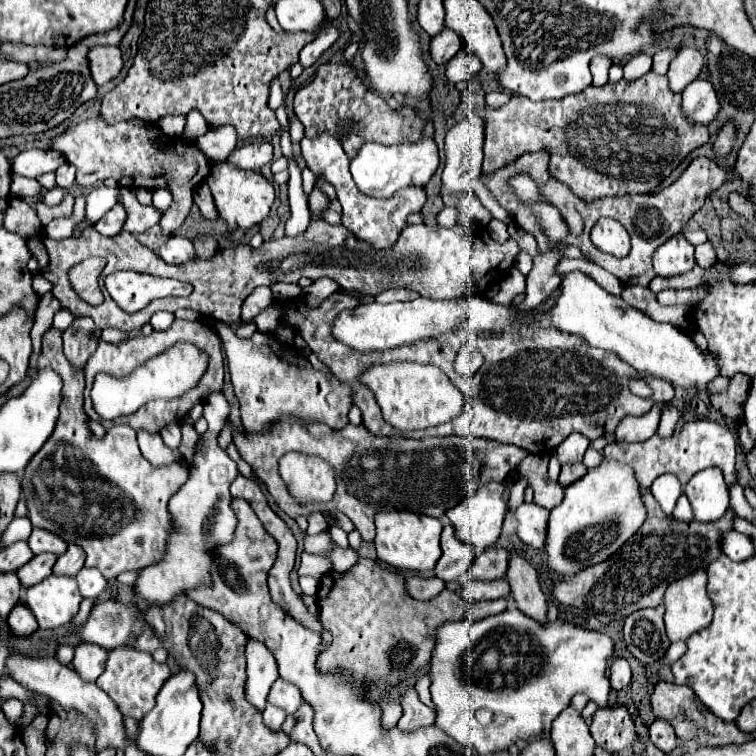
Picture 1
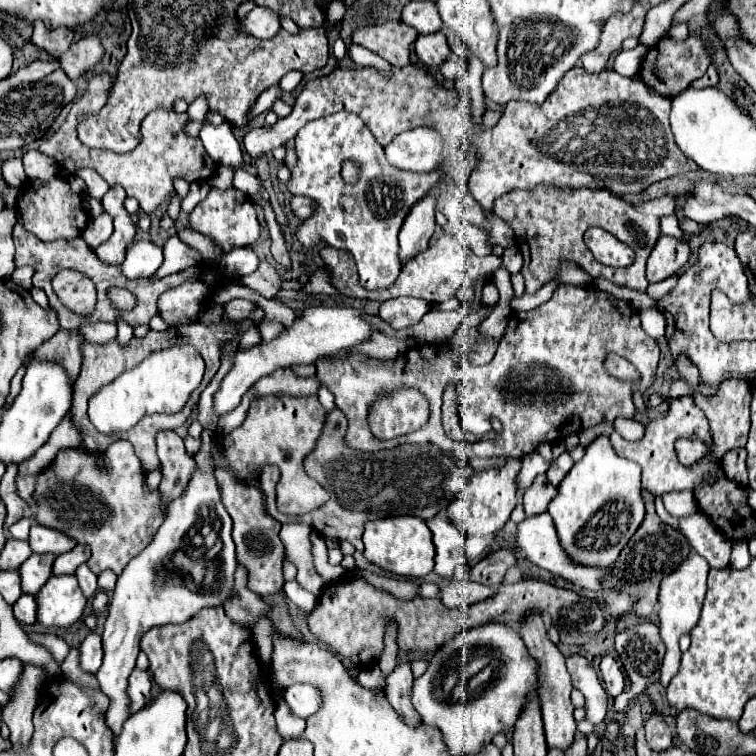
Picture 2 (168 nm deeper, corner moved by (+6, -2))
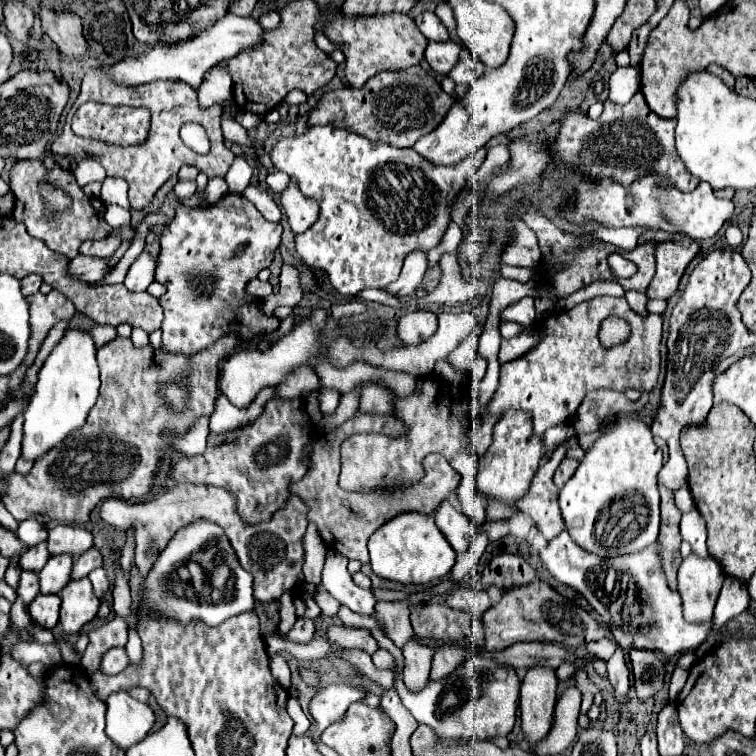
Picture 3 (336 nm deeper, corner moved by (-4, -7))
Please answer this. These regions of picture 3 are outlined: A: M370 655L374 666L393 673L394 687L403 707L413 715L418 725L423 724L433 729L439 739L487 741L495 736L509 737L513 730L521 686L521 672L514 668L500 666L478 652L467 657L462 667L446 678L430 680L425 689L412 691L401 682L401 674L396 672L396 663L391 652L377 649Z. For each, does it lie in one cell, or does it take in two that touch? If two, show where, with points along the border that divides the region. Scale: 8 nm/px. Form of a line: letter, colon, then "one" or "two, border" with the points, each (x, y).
A: one

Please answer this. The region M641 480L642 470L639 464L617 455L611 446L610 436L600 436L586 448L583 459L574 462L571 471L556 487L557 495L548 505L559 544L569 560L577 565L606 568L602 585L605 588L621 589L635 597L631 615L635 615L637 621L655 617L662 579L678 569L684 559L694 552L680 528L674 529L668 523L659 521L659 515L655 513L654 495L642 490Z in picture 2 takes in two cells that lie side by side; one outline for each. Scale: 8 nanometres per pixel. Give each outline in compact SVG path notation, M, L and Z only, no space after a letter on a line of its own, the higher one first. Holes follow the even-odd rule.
M610 436L597 437L587 448L585 456L574 465L561 483L556 487L557 495L549 502L548 512L553 518L553 524L559 538L559 544L577 565L609 568L616 561L620 551L632 538L645 518L645 504L642 498L642 470L639 464L616 454L611 446Z
M642 490L642 498L646 509L645 518L632 538L625 544L625 548L620 551L616 561L607 568L601 582L605 588L621 589L635 597L631 615L635 615L637 621L655 617L662 579L678 569L684 559L694 552L689 542L686 542L686 537L680 528L674 529L668 523L659 521L659 515L655 513L654 495L647 490Z

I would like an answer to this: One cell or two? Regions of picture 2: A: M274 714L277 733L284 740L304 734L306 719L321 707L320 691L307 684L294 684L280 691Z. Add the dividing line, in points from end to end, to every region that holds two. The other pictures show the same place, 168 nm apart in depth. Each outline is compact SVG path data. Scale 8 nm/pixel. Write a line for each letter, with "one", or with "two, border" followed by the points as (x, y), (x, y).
A: two, border (279, 699), (298, 717), (302, 717), (305, 720)

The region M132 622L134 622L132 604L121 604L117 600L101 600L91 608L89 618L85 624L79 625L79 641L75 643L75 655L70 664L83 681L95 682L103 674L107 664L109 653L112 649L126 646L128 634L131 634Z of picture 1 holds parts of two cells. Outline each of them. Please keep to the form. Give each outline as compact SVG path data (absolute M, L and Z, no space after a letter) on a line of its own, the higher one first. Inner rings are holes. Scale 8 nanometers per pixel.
M101 600L91 608L85 624L79 625L79 641L103 646L109 652L126 646L134 622L132 604L121 604L117 600Z
M77 641L75 655L70 664L83 681L95 682L103 674L109 658L109 651L91 642Z

